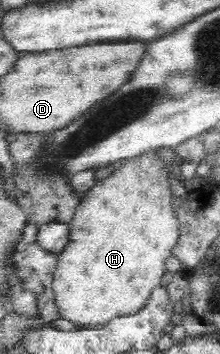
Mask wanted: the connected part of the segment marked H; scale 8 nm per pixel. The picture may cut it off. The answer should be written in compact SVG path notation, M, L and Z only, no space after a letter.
M153 150L152 152L142 154L138 157L126 159L116 166L115 171L110 171L108 177L100 180L98 179L93 187L80 198L72 217L67 221L69 240L58 255L59 261L52 287L56 298L56 304L58 304L58 308L62 310L64 319L70 320L76 323L76 325L80 325L80 327L93 328L100 322L108 321L110 318L134 313L145 302L152 288L160 284L164 273L167 271L165 269L165 259L171 256L172 249L176 247L178 239L180 239L180 220L178 220L177 204L175 196L173 195L174 187L172 187L172 185L174 185L176 169L178 169L183 162L176 153L174 153L172 157L164 157L164 155L158 155L156 152L156 150Z

